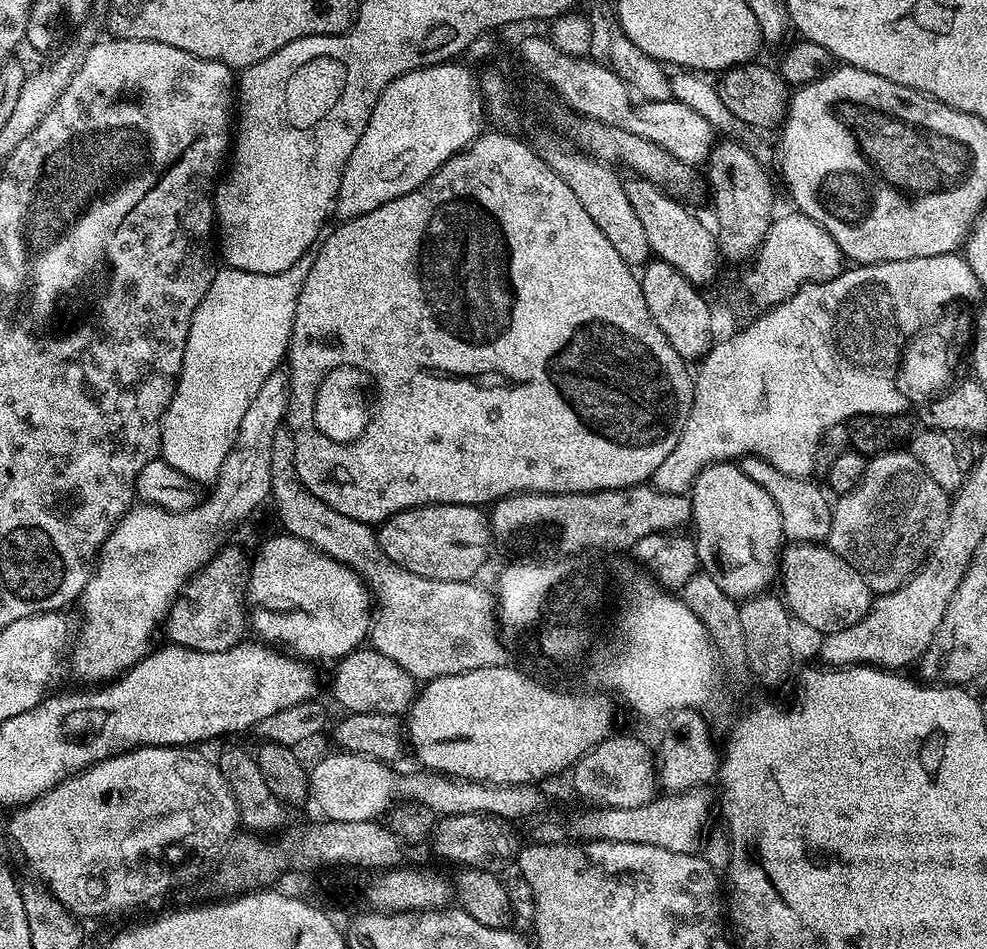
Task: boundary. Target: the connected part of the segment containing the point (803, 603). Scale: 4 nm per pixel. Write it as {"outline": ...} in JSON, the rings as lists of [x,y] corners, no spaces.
{"outline":[[[820,542],[789,543],[780,554],[778,580],[784,583],[782,599],[788,611],[799,623],[801,620],[819,634],[854,626],[854,622],[868,613],[874,599],[874,593],[870,586],[866,586],[862,574],[858,574],[846,558],[838,558],[838,554]]]}

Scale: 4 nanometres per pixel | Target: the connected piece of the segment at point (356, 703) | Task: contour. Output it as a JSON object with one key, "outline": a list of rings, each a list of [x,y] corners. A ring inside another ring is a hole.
{"outline":[[[361,646],[355,652],[349,652],[335,665],[335,668],[336,677],[332,680],[332,696],[348,714],[377,712],[400,716],[411,709],[412,702],[418,695],[418,684],[411,673],[371,646]]]}

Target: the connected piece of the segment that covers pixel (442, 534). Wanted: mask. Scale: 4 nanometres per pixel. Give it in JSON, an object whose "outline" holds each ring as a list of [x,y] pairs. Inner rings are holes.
{"outline":[[[427,504],[399,512],[379,525],[376,541],[397,568],[435,580],[471,581],[494,545],[485,509],[470,504]]]}

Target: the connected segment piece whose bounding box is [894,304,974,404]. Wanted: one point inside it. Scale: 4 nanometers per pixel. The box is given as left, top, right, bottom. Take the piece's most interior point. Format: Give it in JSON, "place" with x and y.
{"place":[925,366]}

